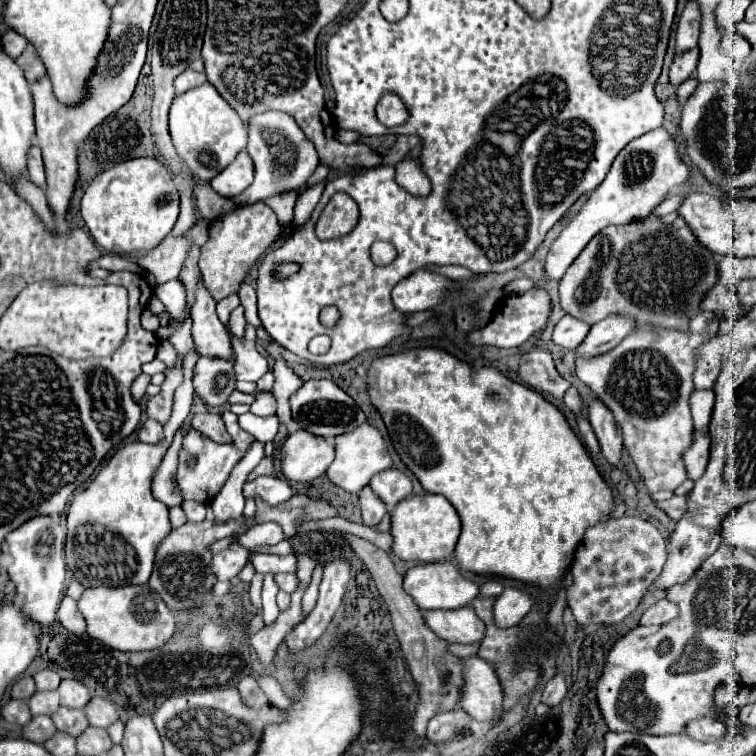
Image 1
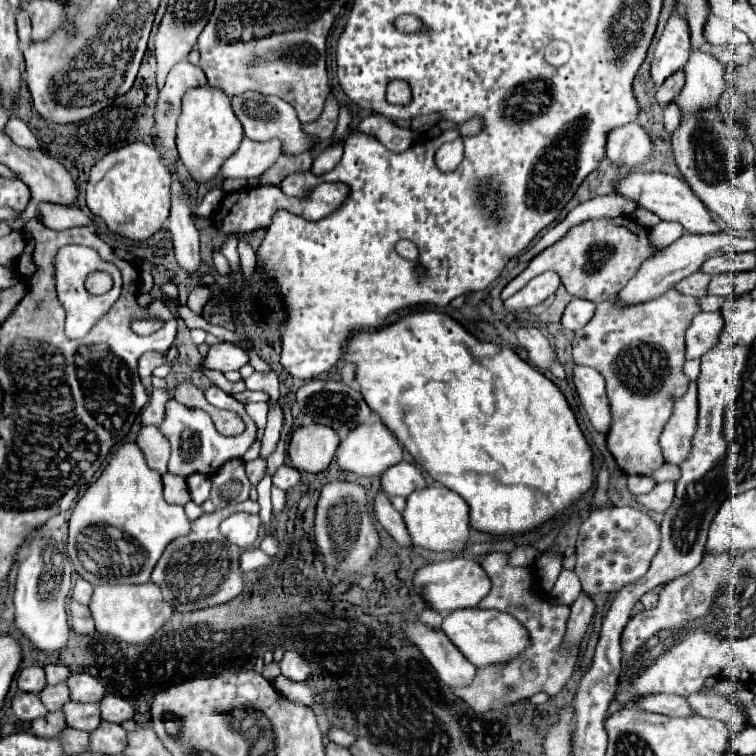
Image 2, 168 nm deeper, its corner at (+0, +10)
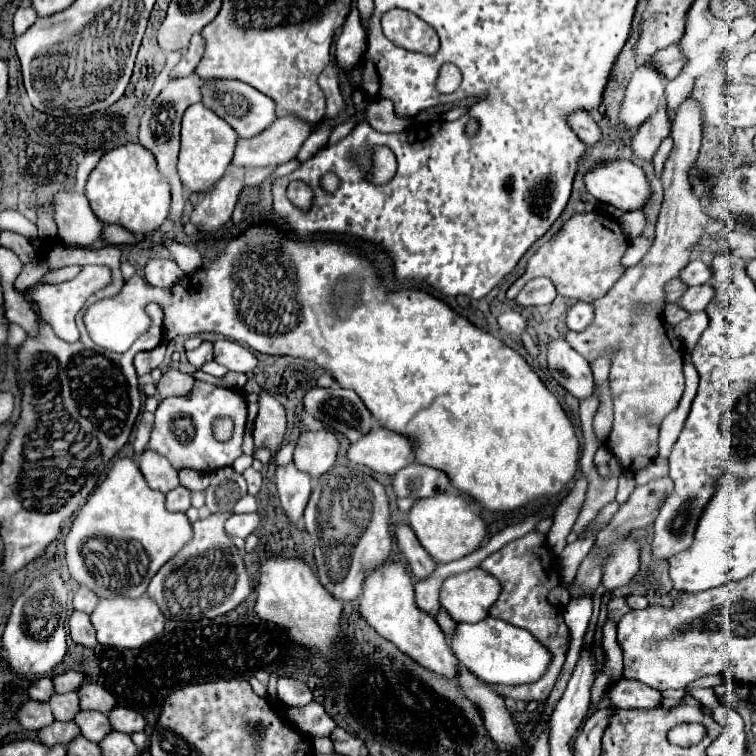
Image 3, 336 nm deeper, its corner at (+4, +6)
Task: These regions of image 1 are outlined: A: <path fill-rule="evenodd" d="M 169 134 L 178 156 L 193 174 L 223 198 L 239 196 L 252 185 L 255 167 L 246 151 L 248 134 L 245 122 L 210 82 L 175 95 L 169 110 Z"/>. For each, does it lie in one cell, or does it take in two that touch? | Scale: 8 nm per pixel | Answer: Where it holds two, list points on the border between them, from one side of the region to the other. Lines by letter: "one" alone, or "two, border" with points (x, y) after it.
A: two, border (245, 149), (226, 166), (207, 183)

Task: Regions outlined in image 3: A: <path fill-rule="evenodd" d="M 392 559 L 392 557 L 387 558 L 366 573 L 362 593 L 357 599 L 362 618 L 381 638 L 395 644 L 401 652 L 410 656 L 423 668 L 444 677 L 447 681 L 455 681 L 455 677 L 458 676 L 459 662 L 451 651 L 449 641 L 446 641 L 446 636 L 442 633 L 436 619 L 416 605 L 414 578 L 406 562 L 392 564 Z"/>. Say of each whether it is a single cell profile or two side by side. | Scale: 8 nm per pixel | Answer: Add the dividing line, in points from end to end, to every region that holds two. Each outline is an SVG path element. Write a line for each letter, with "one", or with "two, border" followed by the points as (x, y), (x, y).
A: one

